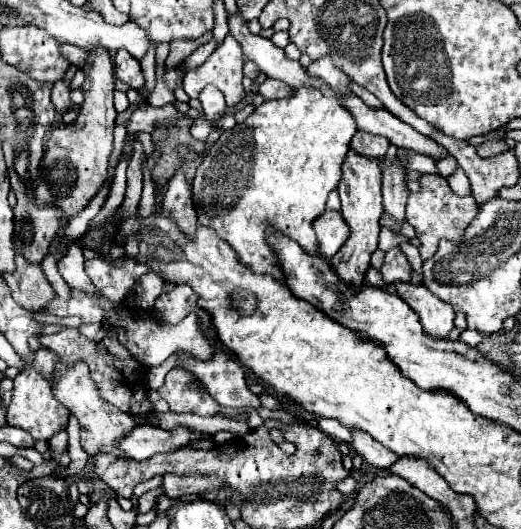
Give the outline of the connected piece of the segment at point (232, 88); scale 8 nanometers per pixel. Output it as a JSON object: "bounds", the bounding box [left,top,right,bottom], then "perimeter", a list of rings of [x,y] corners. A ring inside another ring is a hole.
{"bounds":[183,35,247,107],"perimeter":[[[227,35],[225,41],[209,55],[209,59],[185,73],[183,87],[191,99],[197,99],[205,85],[215,85],[223,91],[227,107],[237,107],[247,91],[241,85],[243,79],[243,51],[241,45]]]}

